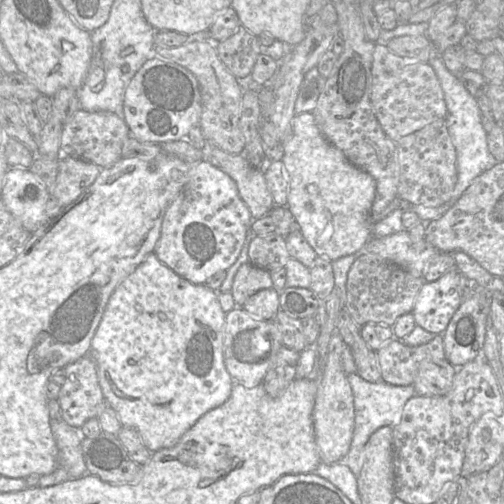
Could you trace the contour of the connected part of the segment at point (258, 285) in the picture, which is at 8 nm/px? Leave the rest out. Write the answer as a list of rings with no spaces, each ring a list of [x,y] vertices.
[[[247,262],[236,272],[231,292],[236,306],[242,307],[251,295],[272,287],[271,273]]]

